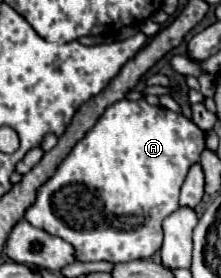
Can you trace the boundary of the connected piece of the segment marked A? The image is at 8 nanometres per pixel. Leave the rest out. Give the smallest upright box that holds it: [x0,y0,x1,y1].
[25,100,205,262]

